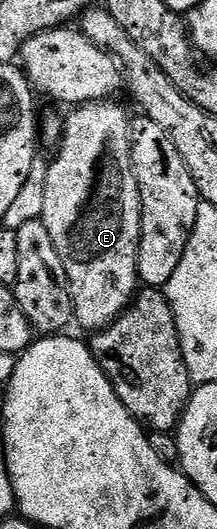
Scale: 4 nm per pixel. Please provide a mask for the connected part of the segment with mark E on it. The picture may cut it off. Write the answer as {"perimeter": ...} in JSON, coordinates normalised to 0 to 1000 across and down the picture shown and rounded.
{"perimeter":[[[535,189],[429,193],[346,202],[318,214],[332,217],[304,223],[295,257],[267,270],[276,293],[263,295],[258,308],[226,318],[221,331],[203,336],[203,399],[194,399],[194,410],[212,433],[230,437],[230,454],[249,454],[249,469],[267,469],[267,484],[286,484],[286,507],[304,507],[346,614],[355,618],[369,614],[378,622],[406,624],[401,628],[475,624],[479,618],[530,609],[608,577],[608,567],[627,561],[636,543],[650,539],[645,516],[636,514],[636,484],[645,482],[645,357],[608,323],[618,238],[590,233],[590,216],[544,195],[548,191]]]}

